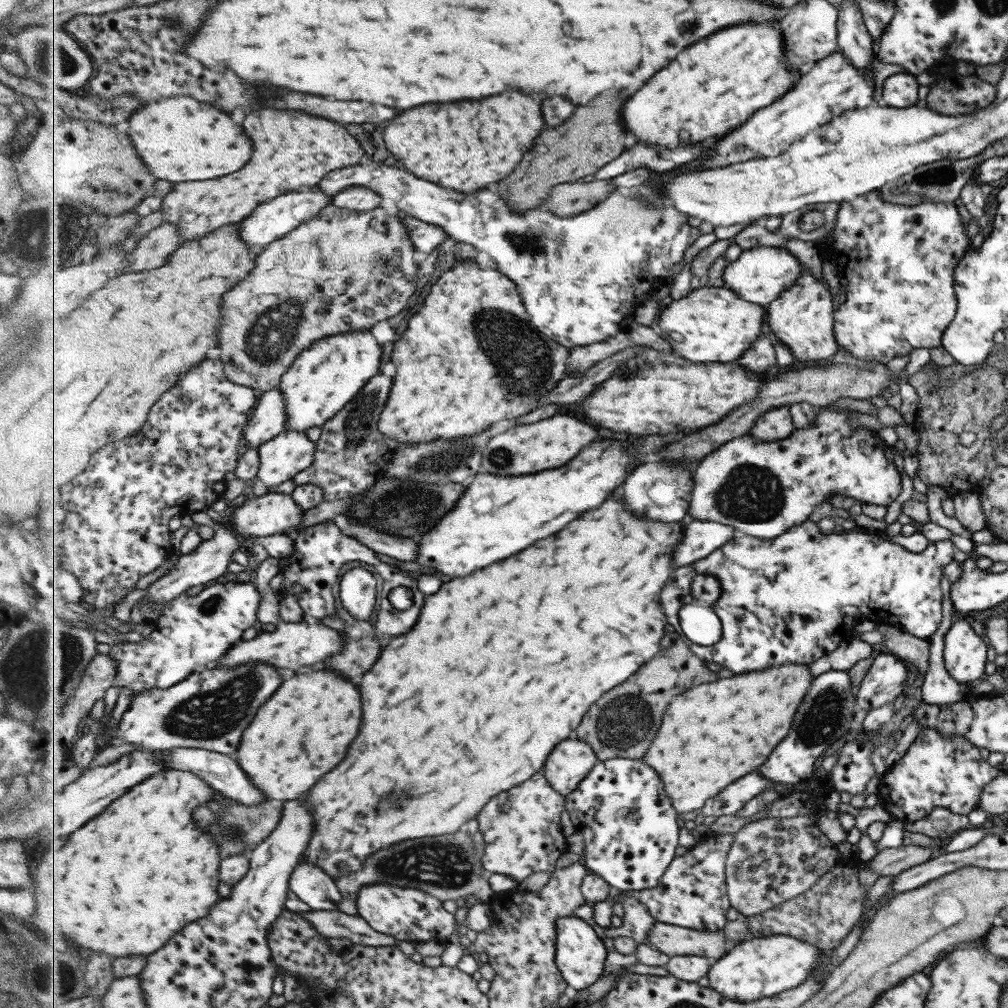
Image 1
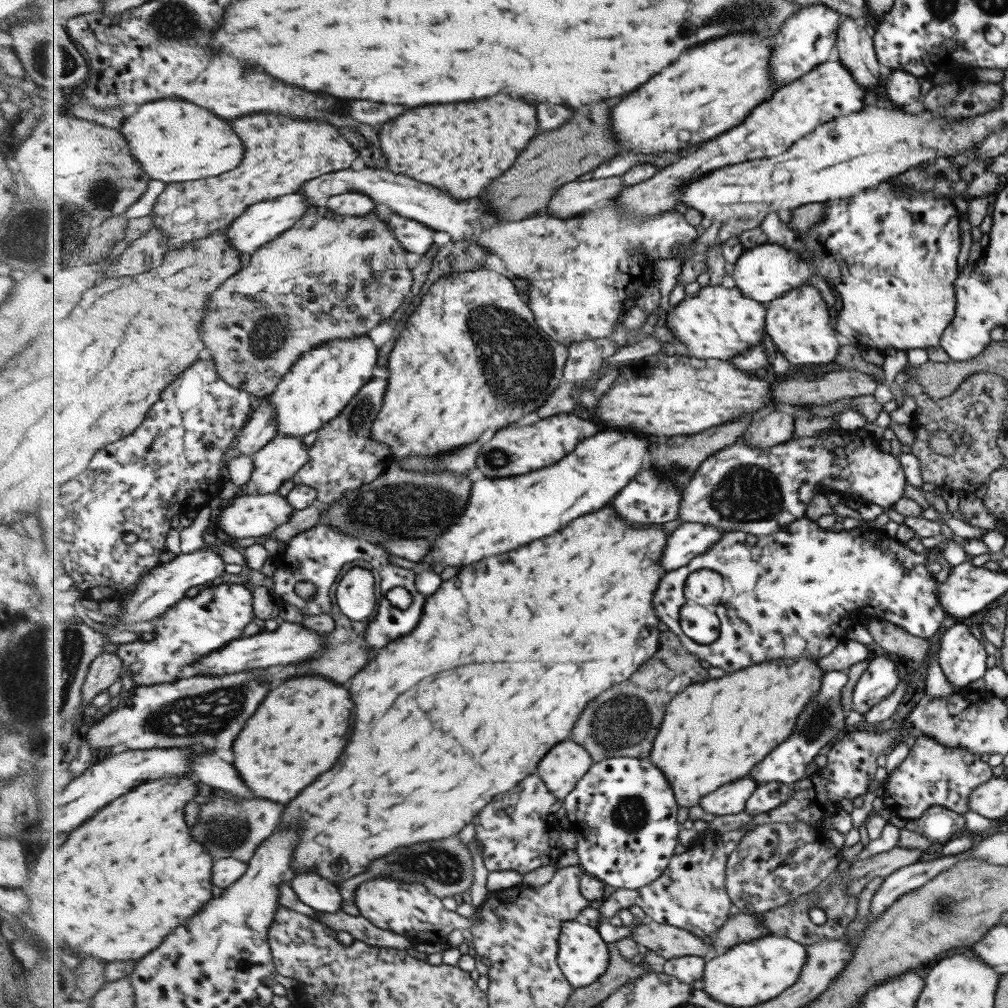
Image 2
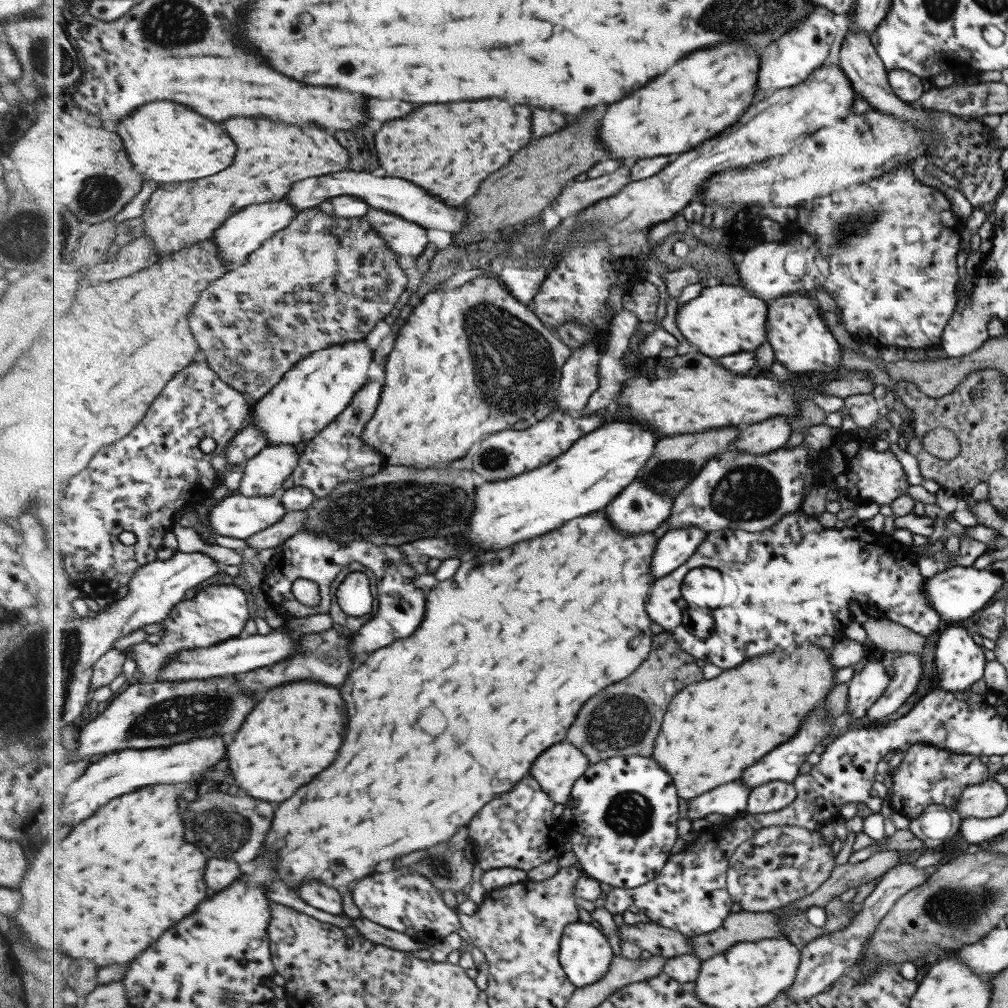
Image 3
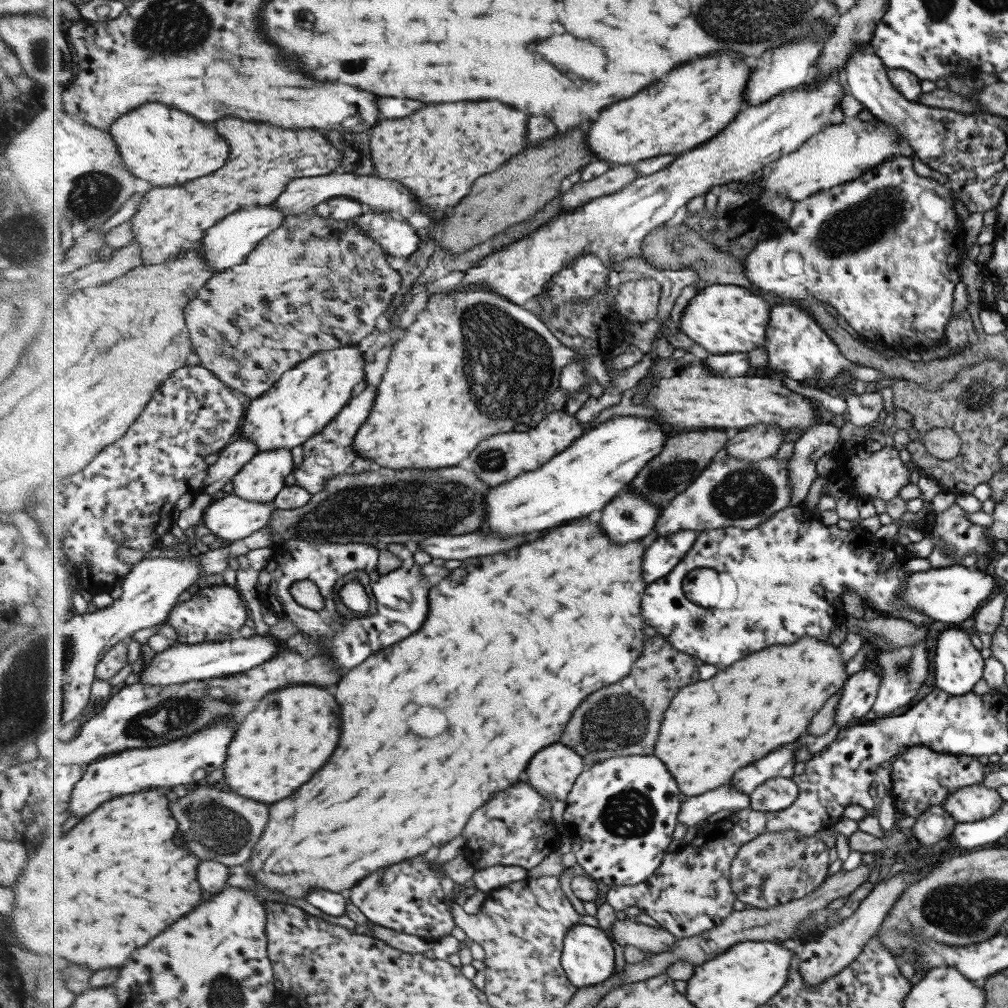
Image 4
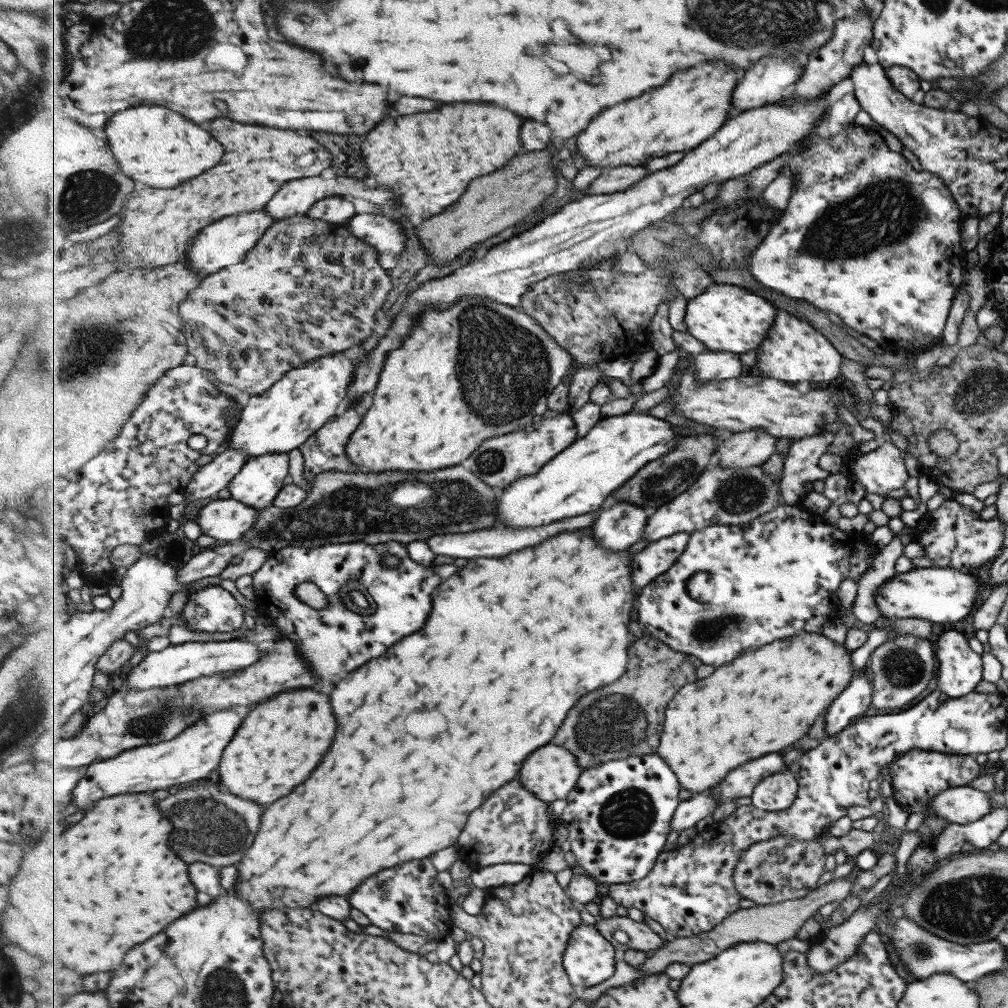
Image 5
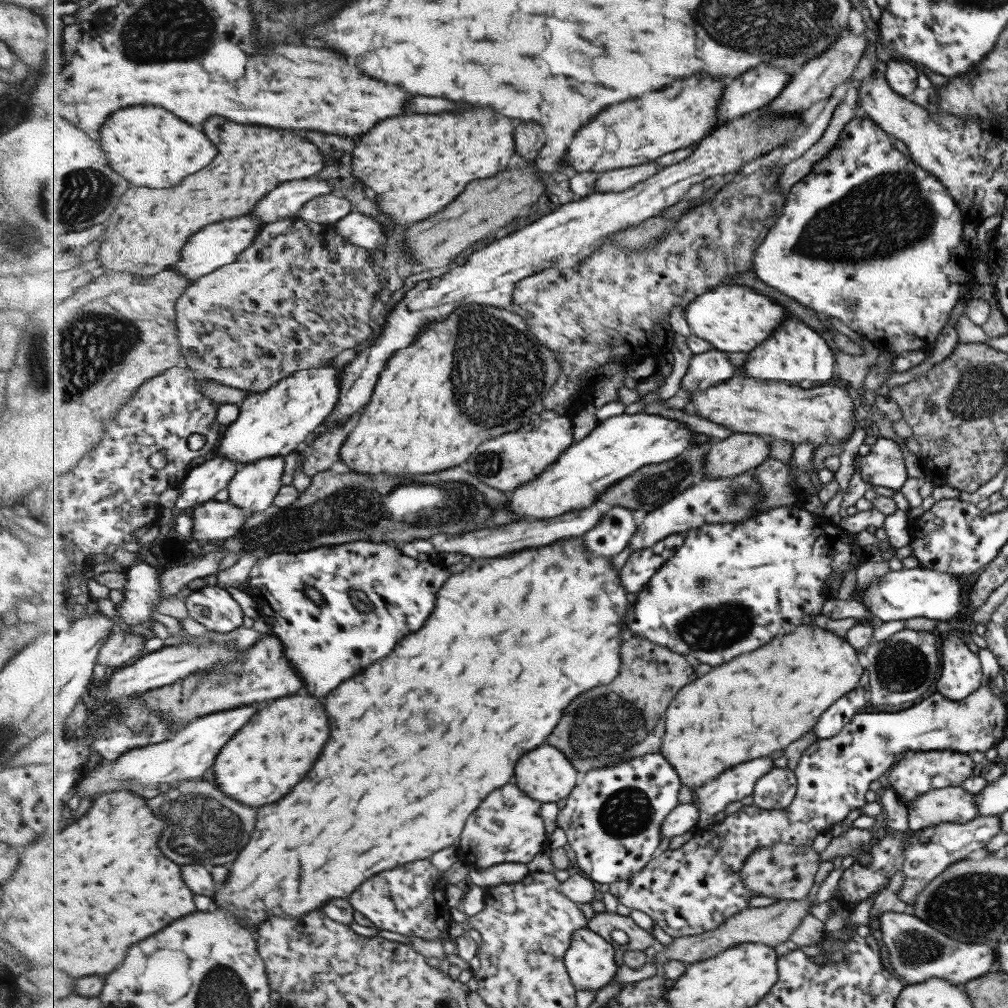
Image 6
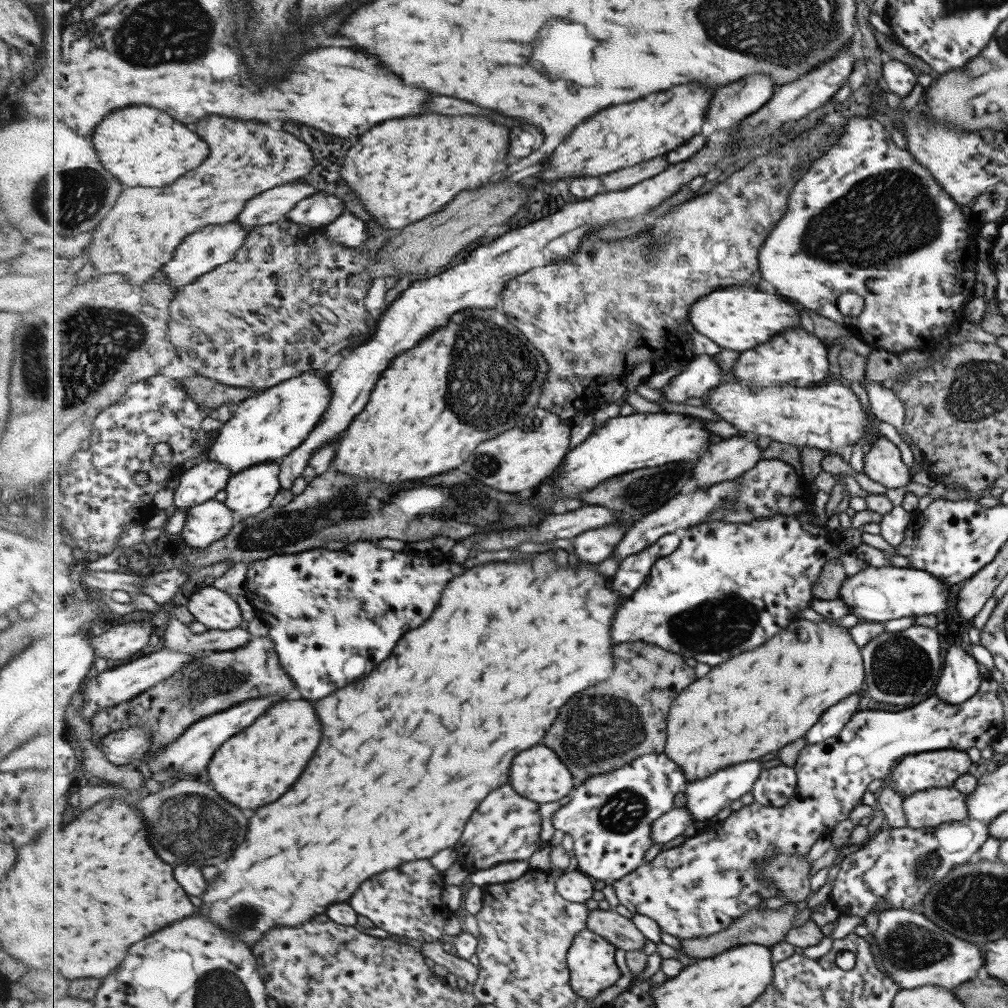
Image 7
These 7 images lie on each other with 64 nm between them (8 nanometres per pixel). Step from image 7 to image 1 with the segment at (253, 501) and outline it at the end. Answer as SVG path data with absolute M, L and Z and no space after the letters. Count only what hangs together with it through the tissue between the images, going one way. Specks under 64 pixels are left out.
M288 430L283 432L278 438L271 440L259 448L260 470L253 480L253 492L258 497L268 494L270 488L284 484L288 480L295 480L296 476L315 464L318 443L308 438L306 432L299 430Z

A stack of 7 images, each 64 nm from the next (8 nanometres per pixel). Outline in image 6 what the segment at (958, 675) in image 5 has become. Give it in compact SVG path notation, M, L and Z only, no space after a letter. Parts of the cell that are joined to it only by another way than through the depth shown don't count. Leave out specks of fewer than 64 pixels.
M948 635L940 651L942 664L935 683L938 693L952 702L962 701L984 684L980 659L960 638Z

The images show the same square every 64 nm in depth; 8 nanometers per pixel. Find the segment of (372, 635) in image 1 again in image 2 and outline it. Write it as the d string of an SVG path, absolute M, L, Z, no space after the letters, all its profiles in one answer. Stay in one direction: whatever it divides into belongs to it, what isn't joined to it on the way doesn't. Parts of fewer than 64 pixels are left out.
M356 560L356 562L348 562L346 566L342 566L340 576L336 578L336 582L334 582L334 586L332 586L332 590L330 590L330 592L332 592L332 604L329 613L332 618L336 620L336 623L338 623L338 628L336 628L335 632L328 633L328 644L326 644L326 648L320 652L320 656L316 656L316 658L314 658L314 660L310 660L310 662L296 663L286 666L272 665L270 668L263 669L263 671L260 671L257 674L257 678L259 678L261 682L262 680L270 680L272 684L280 686L280 684L278 684L280 680L282 680L282 682L286 682L286 680L290 680L290 678L294 679L306 675L319 674L320 676L327 676L328 679L334 682L342 682L342 684L344 684L344 682L348 682L348 680L353 680L353 676L356 676L362 669L365 669L365 666L368 666L368 663L372 663L377 651L372 649L372 647L370 647L370 643L368 643L368 630L370 630L371 623L377 619L380 611L380 603L383 596L382 576L380 571L376 570L376 594L378 594L378 608L376 608L376 612L374 612L367 621L356 621L348 617L348 615L343 611L337 598L338 587L343 576L354 567L374 570L374 568L372 568L372 564L370 564L370 562L366 562L366 560Z

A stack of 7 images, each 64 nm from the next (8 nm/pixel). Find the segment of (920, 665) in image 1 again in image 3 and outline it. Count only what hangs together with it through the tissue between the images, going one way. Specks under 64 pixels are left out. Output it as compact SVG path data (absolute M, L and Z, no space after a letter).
M870 617L861 624L861 627L875 647L883 652L921 656L925 648L926 638L924 636L920 636L892 620Z

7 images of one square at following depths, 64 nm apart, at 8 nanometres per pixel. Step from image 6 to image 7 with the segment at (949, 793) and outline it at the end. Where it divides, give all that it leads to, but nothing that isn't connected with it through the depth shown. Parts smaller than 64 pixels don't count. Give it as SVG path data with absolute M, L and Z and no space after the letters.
M953 786L931 788L903 798L906 824L913 829L961 821L967 816L964 793Z

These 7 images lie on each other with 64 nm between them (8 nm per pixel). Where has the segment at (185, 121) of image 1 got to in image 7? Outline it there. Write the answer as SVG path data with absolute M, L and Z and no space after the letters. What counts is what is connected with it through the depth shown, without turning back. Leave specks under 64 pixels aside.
M150 106L118 109L99 124L92 134L104 167L112 170L125 186L167 187L198 170L210 156L210 146L186 124L176 122L171 114Z

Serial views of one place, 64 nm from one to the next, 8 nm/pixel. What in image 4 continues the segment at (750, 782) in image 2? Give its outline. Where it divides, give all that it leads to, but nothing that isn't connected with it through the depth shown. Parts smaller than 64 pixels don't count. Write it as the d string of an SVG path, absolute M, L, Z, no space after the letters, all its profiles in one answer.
M724 785L716 790L709 790L706 794L689 797L683 803L683 809L679 814L679 822L687 826L695 826L708 821L710 816L722 810L730 810L733 813L740 812L752 804L752 797L735 786Z

